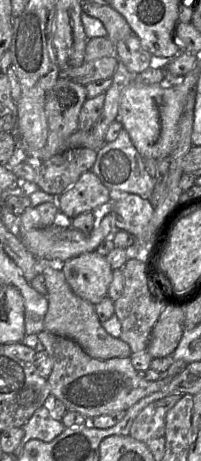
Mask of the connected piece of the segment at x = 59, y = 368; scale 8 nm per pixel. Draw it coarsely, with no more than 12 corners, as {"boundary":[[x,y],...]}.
{"boundary":[[45,329],[51,394],[87,420],[127,411],[174,378],[95,359]]}

